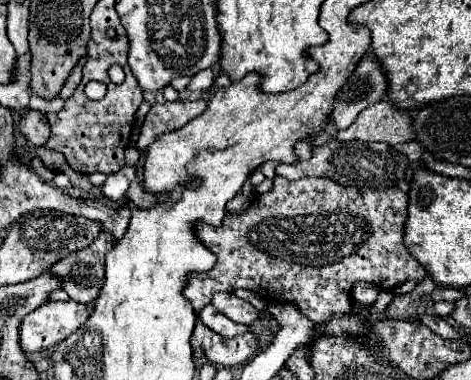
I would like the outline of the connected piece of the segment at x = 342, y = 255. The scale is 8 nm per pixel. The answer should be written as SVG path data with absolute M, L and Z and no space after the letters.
M275 177L273 189L265 195L257 195L245 213L227 213L221 227L211 227L205 223L197 225L199 239L217 255L217 263L211 271L189 277L189 285L183 289L183 295L189 297L197 313L217 291L229 293L249 289L267 303L295 303L313 323L327 323L335 317L345 317L351 313L353 299L349 291L355 287L355 283L367 281L379 289L391 291L407 279L425 279L427 271L421 269L421 265L403 245L405 221L407 195L397 187L355 189L321 177L305 177L297 181Z

